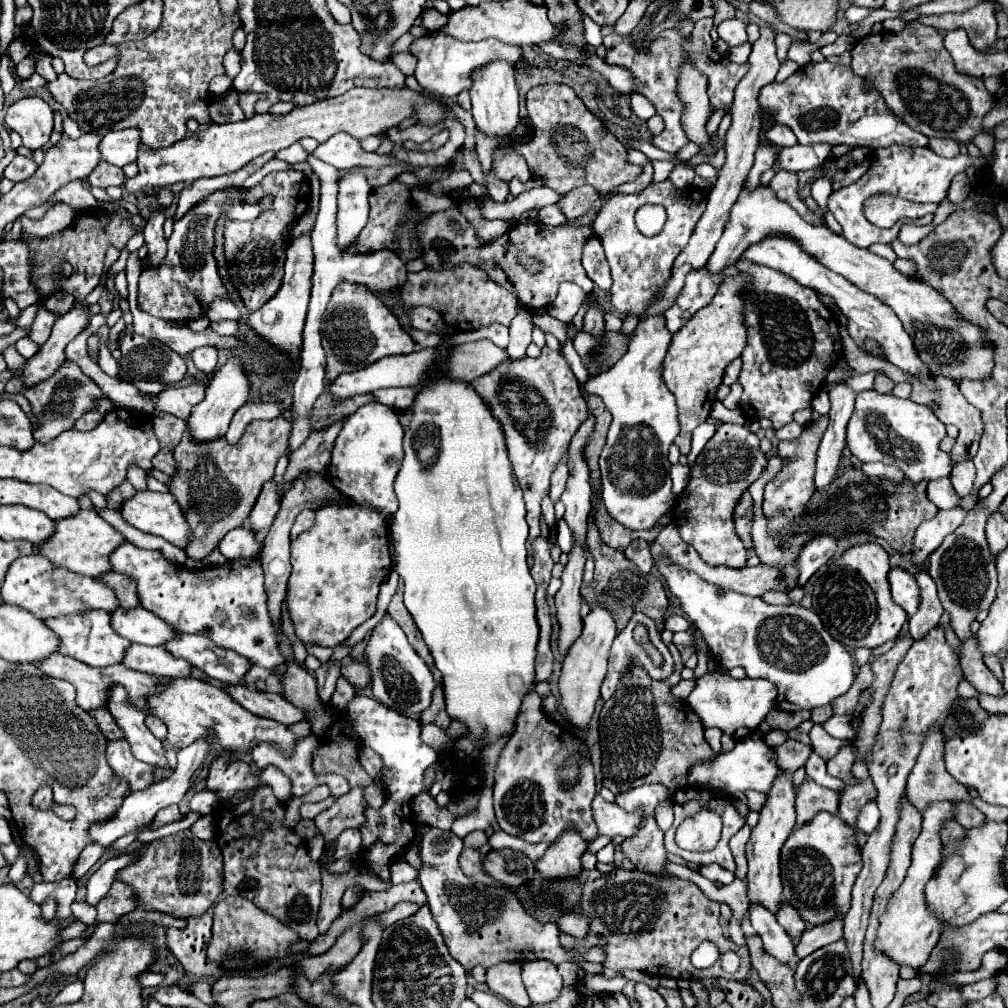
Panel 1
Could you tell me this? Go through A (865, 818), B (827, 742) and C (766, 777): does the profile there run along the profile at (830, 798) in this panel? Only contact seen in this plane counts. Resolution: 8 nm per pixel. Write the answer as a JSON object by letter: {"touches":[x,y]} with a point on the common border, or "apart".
{"A":"apart","B":"apart","C":"apart"}

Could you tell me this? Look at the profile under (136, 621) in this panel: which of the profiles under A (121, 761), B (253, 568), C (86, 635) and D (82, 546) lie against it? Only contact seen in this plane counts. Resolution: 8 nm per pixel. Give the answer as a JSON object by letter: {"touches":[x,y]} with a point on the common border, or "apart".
{"A":"apart","B":{"touches":[160,618]},"C":{"touches":[118,631]},"D":"apart"}

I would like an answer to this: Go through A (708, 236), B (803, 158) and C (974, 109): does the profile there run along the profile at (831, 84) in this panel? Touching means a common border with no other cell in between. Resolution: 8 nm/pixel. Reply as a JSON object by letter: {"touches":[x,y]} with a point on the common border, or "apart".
{"A":{"touches":[759,93]},"B":{"touches":[815,143]},"C":{"touches":[886,104]}}

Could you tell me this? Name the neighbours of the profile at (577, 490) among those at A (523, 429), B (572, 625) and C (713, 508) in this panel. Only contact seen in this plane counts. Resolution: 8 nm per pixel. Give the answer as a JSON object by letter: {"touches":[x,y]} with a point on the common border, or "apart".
{"A":{"touches":[575,432]},"B":{"touches":[580,545]},"C":"apart"}

